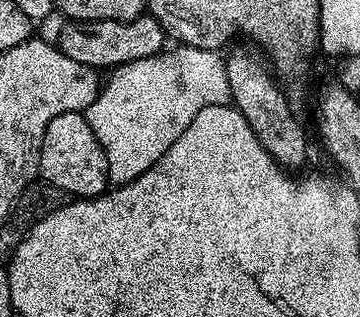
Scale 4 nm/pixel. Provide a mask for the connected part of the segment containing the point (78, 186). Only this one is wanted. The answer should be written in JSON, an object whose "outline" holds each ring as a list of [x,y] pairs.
{"outline":[[[63,112],[63,116],[51,120],[43,136],[39,174],[50,186],[78,199],[97,198],[110,189],[107,156],[99,140],[95,140],[95,132],[91,132],[91,124],[87,124],[84,113]]]}

